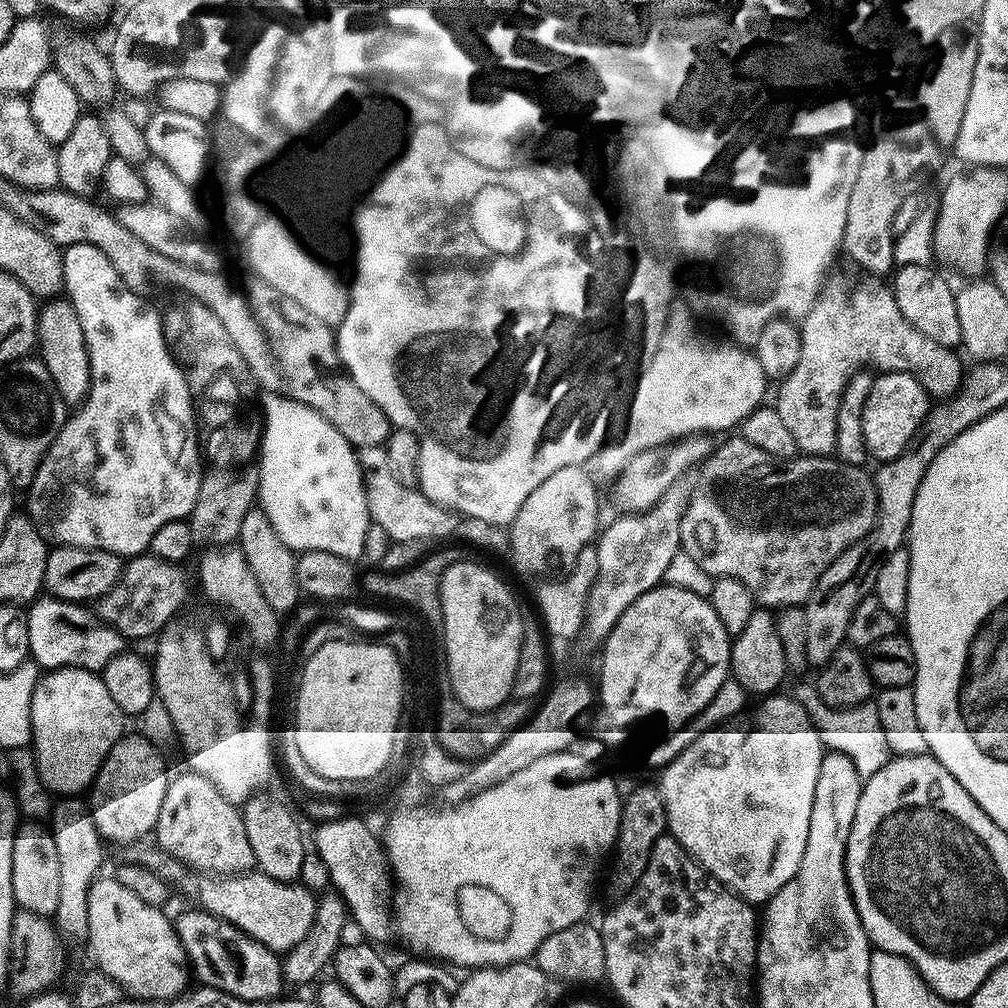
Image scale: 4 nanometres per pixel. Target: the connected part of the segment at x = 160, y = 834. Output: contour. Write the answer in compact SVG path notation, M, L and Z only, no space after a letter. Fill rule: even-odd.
M191 770L184 772L168 783L158 822L153 828L157 847L193 871L213 875L251 871L256 864L247 841L243 813L204 775Z

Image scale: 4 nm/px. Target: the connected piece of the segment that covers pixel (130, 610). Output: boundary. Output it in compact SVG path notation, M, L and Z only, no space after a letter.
M141 554L131 557L125 563L124 573L120 580L106 595L95 601L94 611L105 624L123 634L125 641L144 640L155 637L172 620L177 619L180 607L188 600L188 576L184 573L183 563L175 564L151 554Z

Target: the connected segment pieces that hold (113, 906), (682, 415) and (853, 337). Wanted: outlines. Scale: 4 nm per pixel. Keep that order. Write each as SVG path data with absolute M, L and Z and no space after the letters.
M108 874L97 877L91 884L89 921L86 944L92 952L95 967L102 974L110 974L123 993L137 1000L172 1000L189 991L190 965L188 955L176 932L176 925L168 920L164 908L156 908L140 901L126 886Z
M680 306L673 307L666 322L666 330L662 330L662 342L658 342L658 350L654 350L654 354L643 361L644 369L637 374L632 393L625 398L624 404L611 409L607 437L594 457L595 475L601 481L615 480L622 474L626 462L642 454L642 450L671 444L673 440L680 440L684 436L717 434L727 428L735 429L746 418L746 414L761 407L763 400L760 399L764 396L766 378L762 374L762 366L758 366L758 358L747 347L727 343L707 344L700 337L691 314Z
M869 276L860 279L864 280L852 285L829 279L821 287L816 301L798 324L798 363L795 364L794 370L790 370L788 377L778 384L780 393L774 400L774 406L778 410L778 415L782 417L782 423L790 430L790 434L794 434L797 449L809 456L833 455L836 446L836 406L840 403L840 395L844 392L846 382L855 372L869 368L880 374L910 374L932 398L953 396L964 379L966 368L965 365L960 365L959 358L955 356L957 353L934 342L934 338L926 338L922 330L914 330L914 326L910 326L910 322L902 318L902 312L894 302L891 287L883 279Z

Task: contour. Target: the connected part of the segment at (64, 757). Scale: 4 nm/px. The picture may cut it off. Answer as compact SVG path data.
M54 668L45 671L36 687L36 697L30 702L30 718L32 748L39 778L52 794L80 794L84 787L85 791L100 773L109 750L126 732L126 717L118 710L118 706L114 706L114 698L110 698L103 679L97 673L81 668Z

